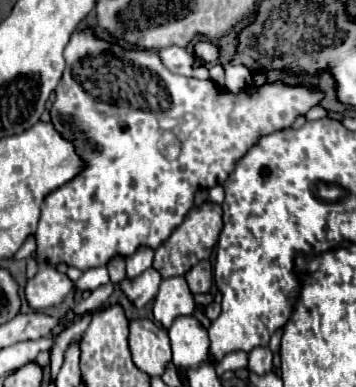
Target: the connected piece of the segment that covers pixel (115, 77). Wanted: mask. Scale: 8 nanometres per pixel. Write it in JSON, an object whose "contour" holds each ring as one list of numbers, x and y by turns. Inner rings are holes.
{"contour":[[89,30,73,34,71,42,65,48,65,62,67,62,67,66,65,66,63,78,55,90,57,98,51,106,51,122,67,140,75,142,77,154,85,160,85,170,79,176,75,176,71,182,57,188,55,192,51,192,45,198,45,202,41,204,41,220,39,220,39,228,35,232,35,240,37,240,37,262,39,264,57,266,59,262,65,262,67,266,75,266,79,270,103,266,115,254,131,256,143,244,157,248,161,242,165,242,169,238,173,228,177,228,181,224,181,220,185,218,185,214,191,210,193,194,197,188,211,188,215,184,225,182,229,172,233,172,233,164,237,164,237,160,241,160,241,156,245,156,245,152,249,152,249,148,253,148,253,144,257,144,257,140,261,136,289,128,297,116,303,116,309,108,317,106,323,96,321,92,313,92,305,86,285,86,283,82,265,84,261,88,245,88,241,94,231,94,231,92,219,94,219,90,215,88,215,84,211,80,197,80,197,78,187,78,187,76,179,76,179,74,169,72,161,64,155,50,125,50,117,44,97,40]]}

